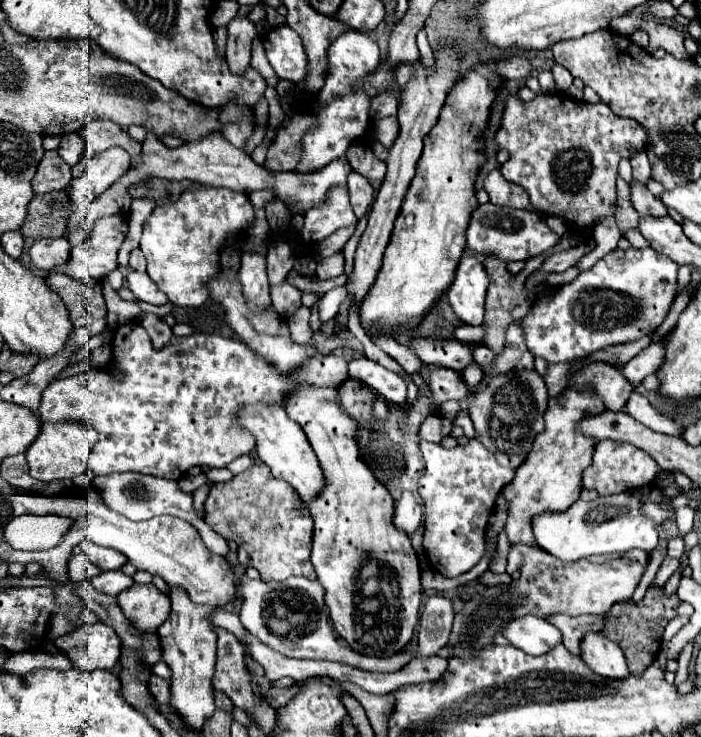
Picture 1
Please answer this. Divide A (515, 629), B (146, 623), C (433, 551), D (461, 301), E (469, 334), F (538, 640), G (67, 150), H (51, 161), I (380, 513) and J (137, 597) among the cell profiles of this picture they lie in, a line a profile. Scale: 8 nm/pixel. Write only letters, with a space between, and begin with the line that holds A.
A F
B J
C
D
E
G
H
I

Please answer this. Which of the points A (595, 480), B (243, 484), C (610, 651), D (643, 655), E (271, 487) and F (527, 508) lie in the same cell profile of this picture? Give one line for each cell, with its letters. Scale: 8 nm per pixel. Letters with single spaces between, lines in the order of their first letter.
A
B E
C
D
F

